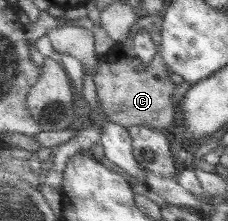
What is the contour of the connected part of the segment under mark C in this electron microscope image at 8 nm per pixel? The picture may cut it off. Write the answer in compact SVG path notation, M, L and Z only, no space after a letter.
M130 40L117 42L110 51L103 55L101 69L92 77L96 84L96 92L103 103L102 111L109 121L123 127L147 125L164 131L175 121L178 105L172 97L176 84L169 78L167 65L160 55L155 59L142 62L135 57Z

